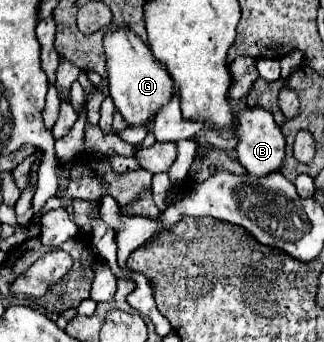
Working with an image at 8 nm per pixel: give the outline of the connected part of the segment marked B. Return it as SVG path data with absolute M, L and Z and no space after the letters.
M247 108L239 112L237 116L237 136L241 138L237 146L237 158L251 176L269 176L271 172L279 172L283 164L283 154L285 154L285 136L277 122L273 120L273 114L263 110L263 108Z

